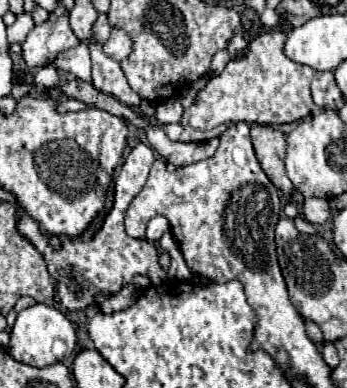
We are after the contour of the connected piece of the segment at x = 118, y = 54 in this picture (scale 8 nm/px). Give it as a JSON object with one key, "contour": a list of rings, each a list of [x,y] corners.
{"contour":[[[113,27],[109,39],[103,43],[103,53],[107,57],[115,59],[115,61],[127,59],[127,55],[131,53],[131,49],[133,49],[133,41],[127,35],[127,31],[121,29],[121,27]]]}

